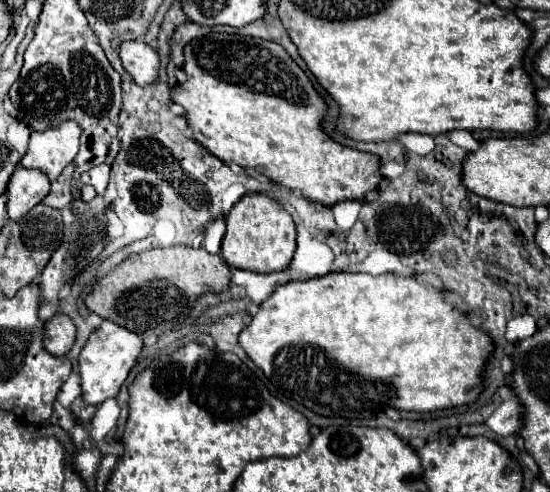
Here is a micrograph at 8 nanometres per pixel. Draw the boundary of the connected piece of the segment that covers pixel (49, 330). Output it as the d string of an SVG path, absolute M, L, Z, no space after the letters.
M54 315L44 327L44 349L52 355L66 355L74 343L76 327L68 315Z

